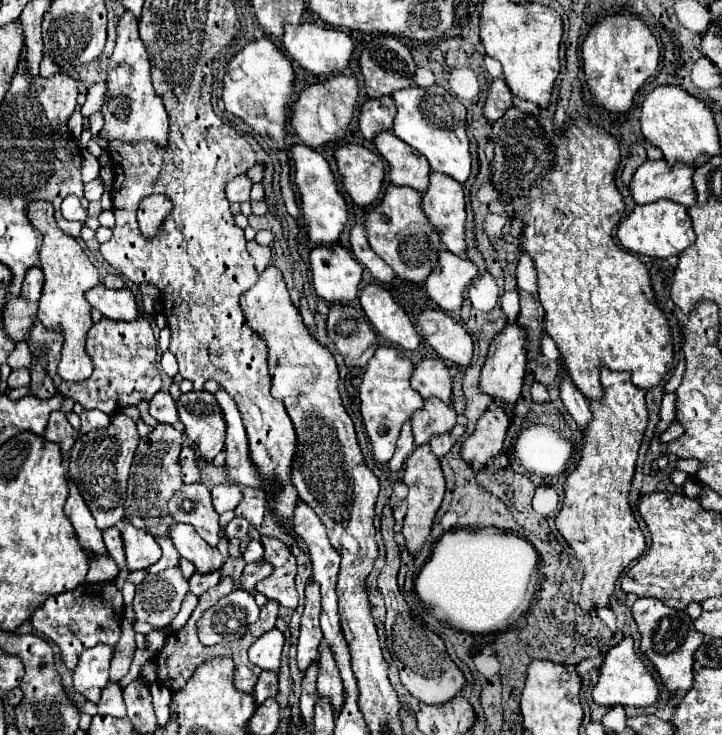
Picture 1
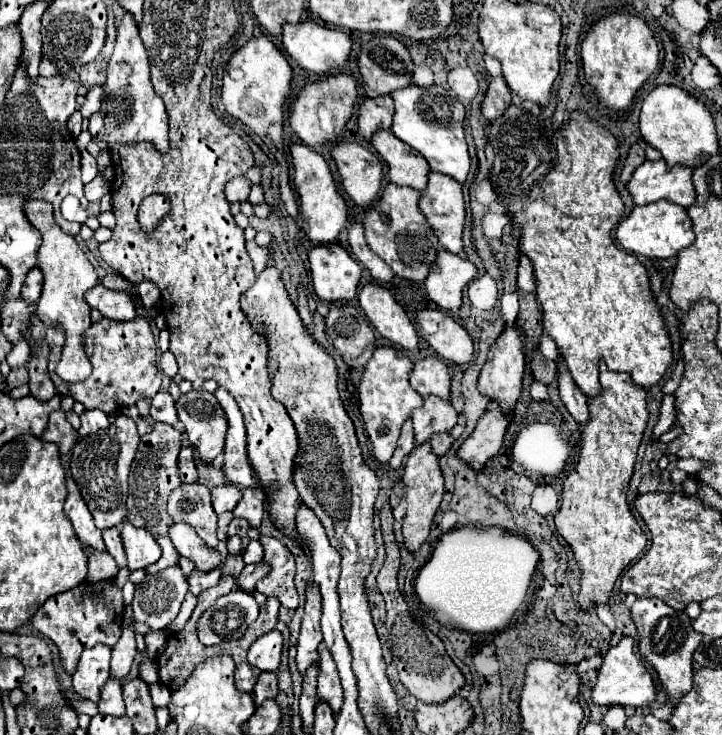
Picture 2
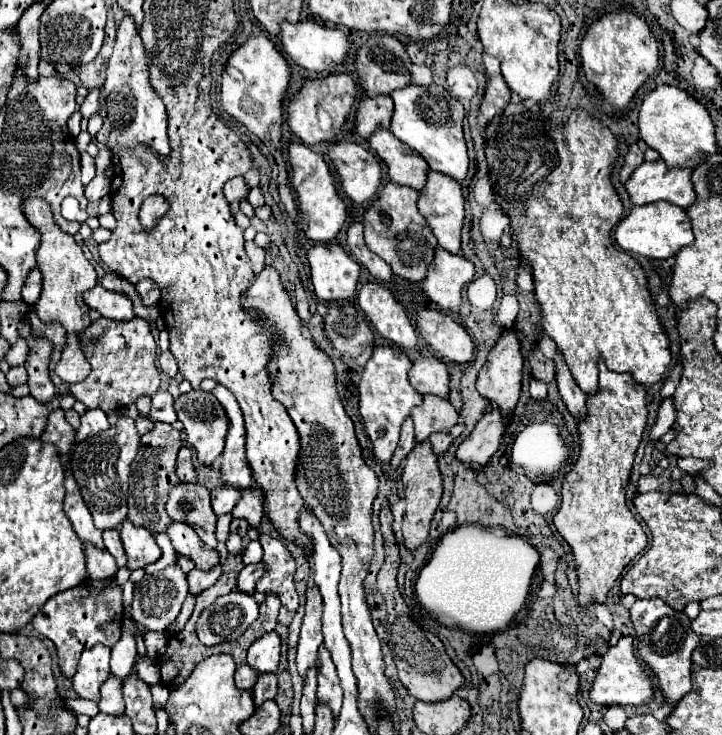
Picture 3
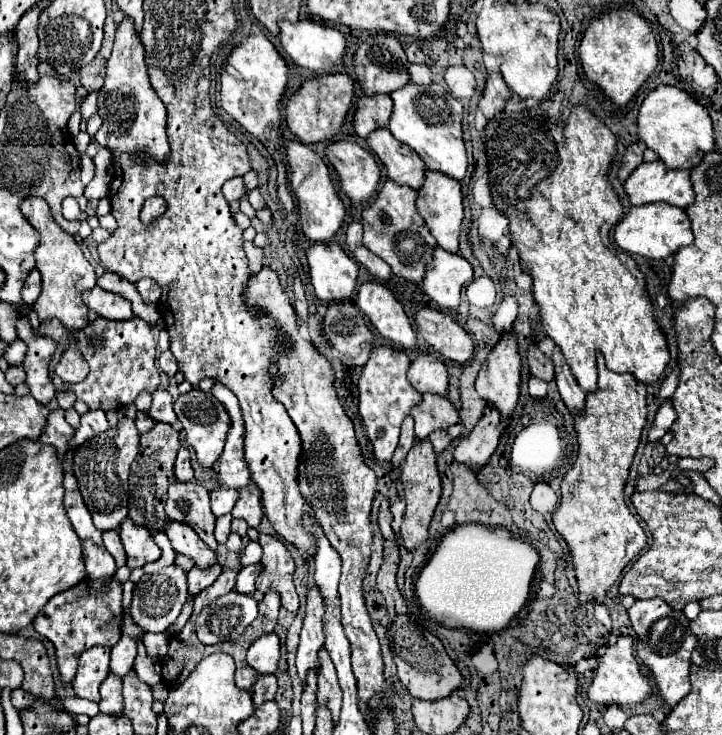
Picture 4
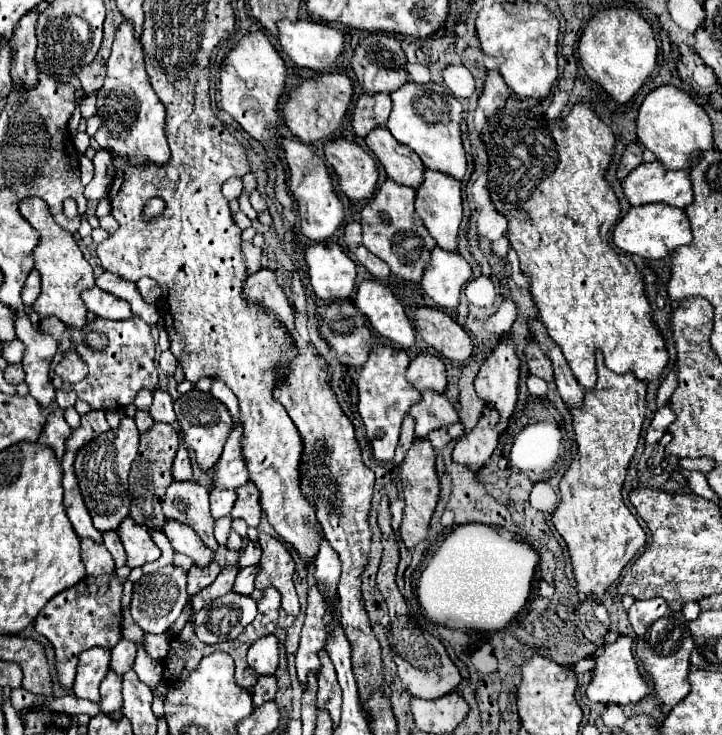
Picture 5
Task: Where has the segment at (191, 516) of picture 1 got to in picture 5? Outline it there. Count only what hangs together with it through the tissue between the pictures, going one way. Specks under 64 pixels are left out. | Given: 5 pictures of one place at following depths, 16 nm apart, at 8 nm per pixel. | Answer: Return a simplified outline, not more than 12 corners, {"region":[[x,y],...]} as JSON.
{"region":[[168,486],[164,514],[194,528],[216,552],[208,490]]}

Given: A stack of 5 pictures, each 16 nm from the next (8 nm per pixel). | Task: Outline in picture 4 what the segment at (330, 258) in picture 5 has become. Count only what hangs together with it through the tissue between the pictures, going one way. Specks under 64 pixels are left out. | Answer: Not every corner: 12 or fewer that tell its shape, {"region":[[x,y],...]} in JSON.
{"region":[[336,242],[306,252],[320,300],[350,300],[358,264]]}

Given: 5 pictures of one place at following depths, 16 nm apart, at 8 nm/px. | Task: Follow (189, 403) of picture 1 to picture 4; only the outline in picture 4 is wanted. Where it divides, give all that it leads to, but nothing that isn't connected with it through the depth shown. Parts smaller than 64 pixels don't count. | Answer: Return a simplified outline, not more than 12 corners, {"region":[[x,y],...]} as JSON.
{"region":[[190,390],[174,402],[186,444],[210,468],[230,428],[210,392]]}

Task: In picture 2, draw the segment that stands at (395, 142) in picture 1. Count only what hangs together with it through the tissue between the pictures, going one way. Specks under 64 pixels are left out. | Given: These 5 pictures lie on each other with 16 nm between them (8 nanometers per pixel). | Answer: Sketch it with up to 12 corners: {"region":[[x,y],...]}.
{"region":[[376,132],[372,146],[388,162],[390,182],[422,192],[428,162],[396,140]]}

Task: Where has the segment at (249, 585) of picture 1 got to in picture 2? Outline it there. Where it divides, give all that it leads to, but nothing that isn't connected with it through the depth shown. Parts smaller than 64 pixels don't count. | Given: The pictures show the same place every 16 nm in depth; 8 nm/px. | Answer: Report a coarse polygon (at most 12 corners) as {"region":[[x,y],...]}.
{"region":[[264,562],[246,564],[238,578],[240,590],[254,592],[268,574]]}

